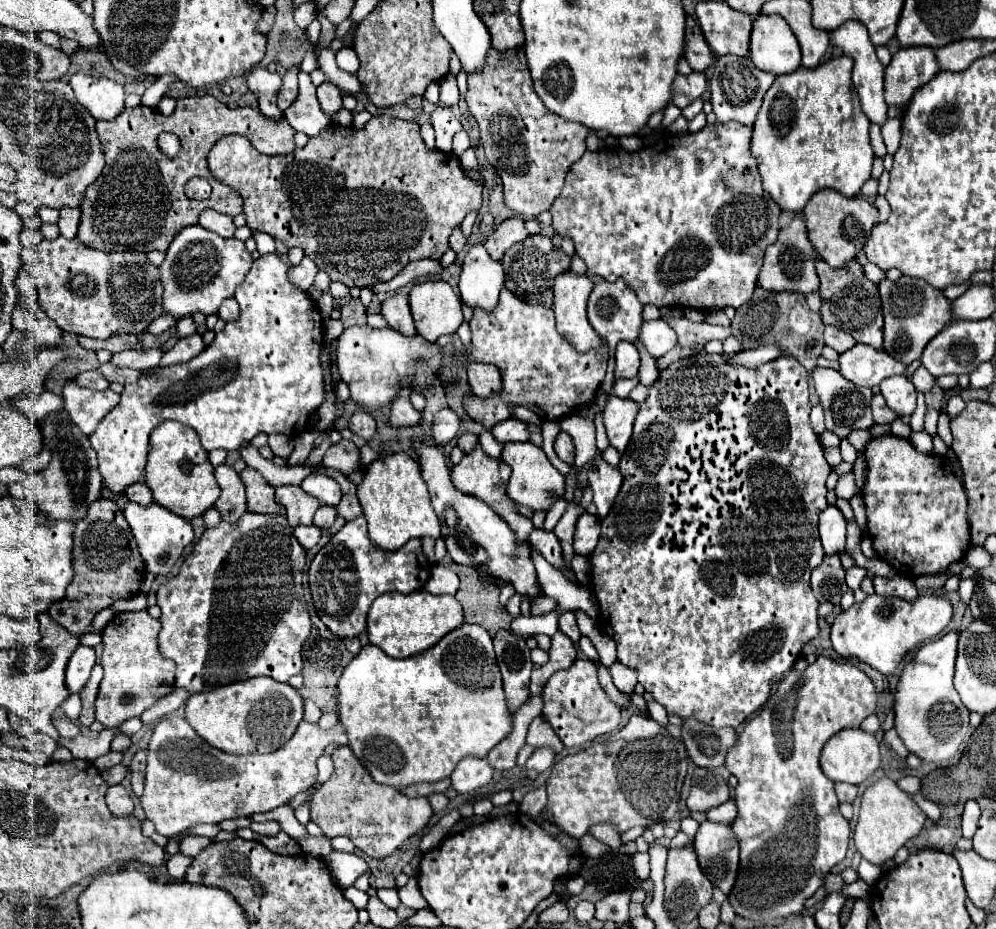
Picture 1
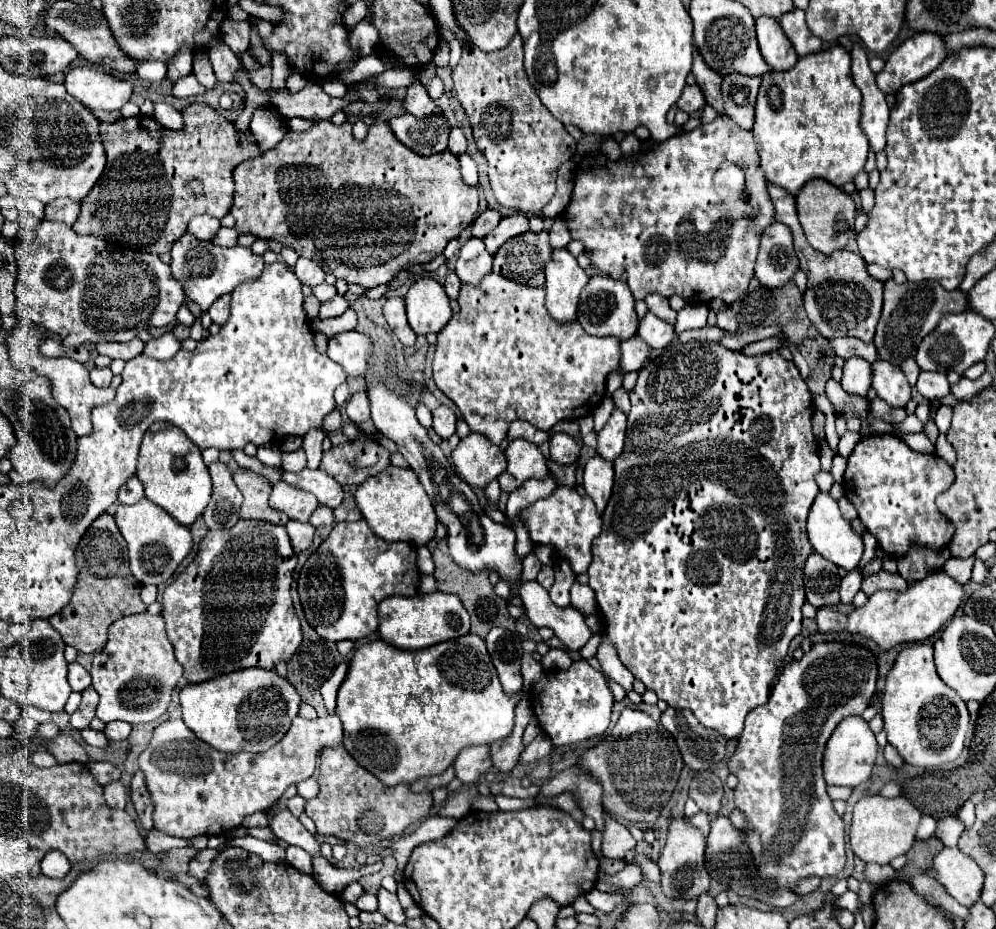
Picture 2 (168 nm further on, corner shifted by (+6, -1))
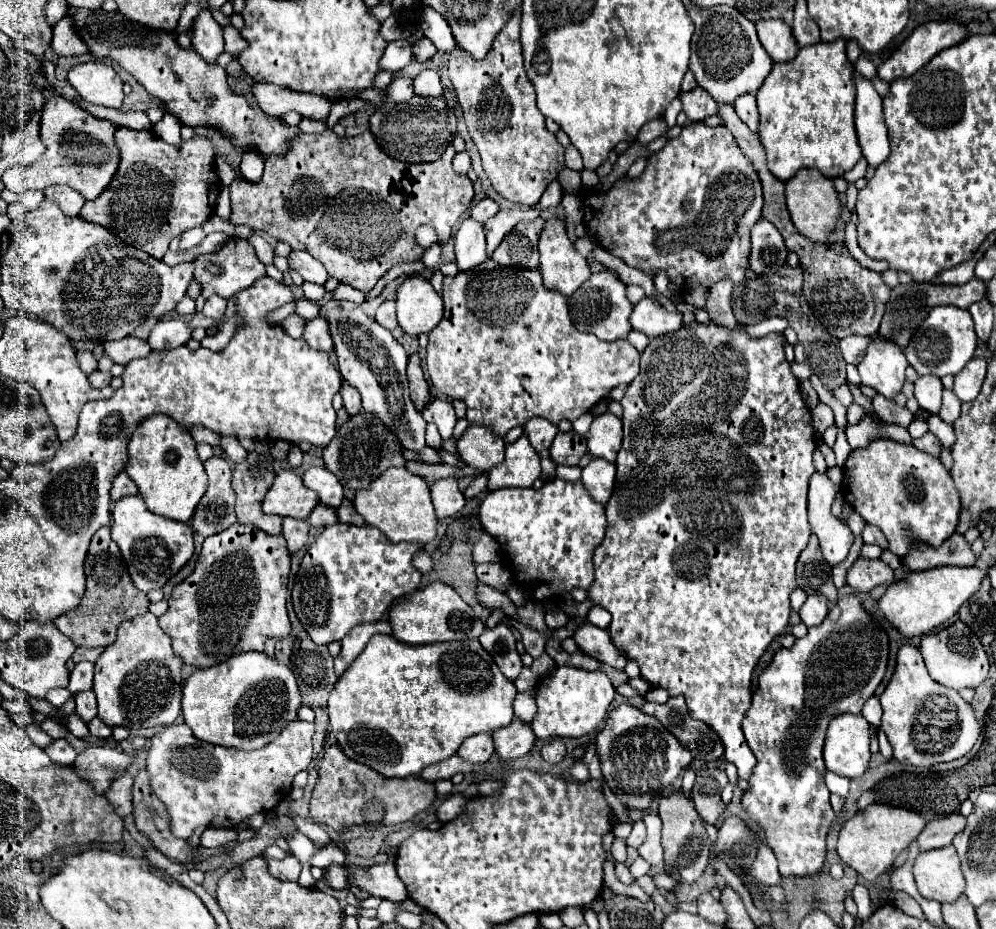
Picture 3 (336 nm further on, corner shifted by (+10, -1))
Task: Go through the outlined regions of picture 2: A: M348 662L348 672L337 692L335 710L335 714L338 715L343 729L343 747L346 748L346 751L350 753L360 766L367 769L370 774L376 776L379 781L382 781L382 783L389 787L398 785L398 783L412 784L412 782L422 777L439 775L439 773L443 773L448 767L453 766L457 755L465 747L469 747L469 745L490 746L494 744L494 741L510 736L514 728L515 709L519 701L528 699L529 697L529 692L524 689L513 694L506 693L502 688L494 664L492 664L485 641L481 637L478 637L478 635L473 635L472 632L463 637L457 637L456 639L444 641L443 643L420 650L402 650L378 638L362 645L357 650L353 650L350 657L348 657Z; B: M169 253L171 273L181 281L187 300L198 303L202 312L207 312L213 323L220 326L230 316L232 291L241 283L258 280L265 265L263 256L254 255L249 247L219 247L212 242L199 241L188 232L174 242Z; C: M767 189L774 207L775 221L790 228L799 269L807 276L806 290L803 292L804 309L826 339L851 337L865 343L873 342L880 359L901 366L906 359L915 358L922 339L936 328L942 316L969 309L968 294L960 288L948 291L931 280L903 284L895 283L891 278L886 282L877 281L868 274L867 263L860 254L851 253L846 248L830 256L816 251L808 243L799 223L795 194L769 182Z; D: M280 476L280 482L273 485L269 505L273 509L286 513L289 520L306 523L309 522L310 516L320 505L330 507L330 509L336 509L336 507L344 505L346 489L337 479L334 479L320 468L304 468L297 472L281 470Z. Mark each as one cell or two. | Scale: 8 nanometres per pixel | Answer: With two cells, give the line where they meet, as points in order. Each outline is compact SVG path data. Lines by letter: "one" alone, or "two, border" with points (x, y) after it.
A: one
B: two, border (230, 294), (222, 294), (207, 309), (207, 312)
C: two, border (885, 282), (882, 294), (882, 307), (872, 338), (873, 341)
D: two, border (280, 480), (309, 492), (320, 504)

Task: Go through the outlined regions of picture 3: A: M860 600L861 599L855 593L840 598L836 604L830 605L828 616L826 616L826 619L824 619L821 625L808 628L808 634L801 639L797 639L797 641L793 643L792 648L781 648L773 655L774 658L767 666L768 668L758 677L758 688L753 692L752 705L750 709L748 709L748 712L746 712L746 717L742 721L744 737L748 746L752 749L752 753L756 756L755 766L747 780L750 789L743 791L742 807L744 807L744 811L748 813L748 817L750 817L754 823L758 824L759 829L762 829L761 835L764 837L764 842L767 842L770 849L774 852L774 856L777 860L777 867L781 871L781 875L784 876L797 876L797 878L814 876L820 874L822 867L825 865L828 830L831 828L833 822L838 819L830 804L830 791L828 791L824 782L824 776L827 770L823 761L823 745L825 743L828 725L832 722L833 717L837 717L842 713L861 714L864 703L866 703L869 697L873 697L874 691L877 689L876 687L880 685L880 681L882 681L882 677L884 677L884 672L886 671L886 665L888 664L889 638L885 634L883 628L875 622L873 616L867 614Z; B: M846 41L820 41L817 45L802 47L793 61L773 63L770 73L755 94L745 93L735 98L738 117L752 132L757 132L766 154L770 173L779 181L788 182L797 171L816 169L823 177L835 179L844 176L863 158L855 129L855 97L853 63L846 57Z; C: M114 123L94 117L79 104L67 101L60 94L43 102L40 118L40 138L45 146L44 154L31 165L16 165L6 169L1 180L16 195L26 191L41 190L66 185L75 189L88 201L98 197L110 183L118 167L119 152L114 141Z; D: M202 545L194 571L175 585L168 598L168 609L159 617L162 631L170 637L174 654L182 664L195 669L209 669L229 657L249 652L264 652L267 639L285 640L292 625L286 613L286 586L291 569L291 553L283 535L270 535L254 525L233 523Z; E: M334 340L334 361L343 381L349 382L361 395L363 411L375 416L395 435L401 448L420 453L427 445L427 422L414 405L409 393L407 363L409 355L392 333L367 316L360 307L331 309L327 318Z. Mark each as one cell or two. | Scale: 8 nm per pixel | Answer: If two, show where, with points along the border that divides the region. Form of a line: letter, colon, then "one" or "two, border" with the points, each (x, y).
A: one
B: two, border (755, 94), (758, 112), (757, 131)
C: one
D: one
E: one

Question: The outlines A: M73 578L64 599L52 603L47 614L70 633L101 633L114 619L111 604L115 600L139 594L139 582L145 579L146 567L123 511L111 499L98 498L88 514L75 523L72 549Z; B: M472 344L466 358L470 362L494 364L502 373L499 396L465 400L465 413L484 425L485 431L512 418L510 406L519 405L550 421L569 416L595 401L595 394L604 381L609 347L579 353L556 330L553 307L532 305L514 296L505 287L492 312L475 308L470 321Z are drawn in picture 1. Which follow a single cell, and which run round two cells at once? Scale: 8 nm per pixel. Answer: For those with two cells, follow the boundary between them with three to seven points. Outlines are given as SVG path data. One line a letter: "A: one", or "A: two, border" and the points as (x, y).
A: two, border (110, 607), (103, 607), (91, 619), (91, 630)
B: one

